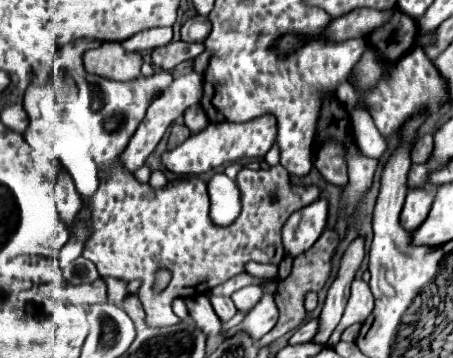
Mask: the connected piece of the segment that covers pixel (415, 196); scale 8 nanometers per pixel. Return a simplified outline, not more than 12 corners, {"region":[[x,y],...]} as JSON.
{"region":[[410,188],[400,214],[408,232],[426,220],[434,194]]}

